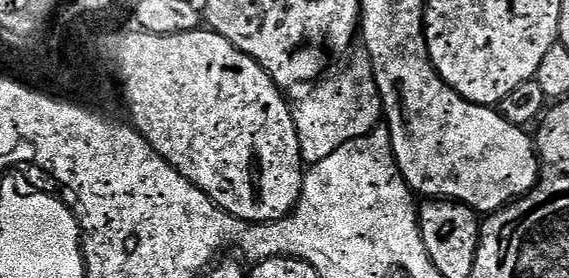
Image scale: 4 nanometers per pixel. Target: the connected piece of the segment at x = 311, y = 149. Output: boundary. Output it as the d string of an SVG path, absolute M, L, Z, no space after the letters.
M362 63L324 75L310 89L312 92L299 105L294 105L295 134L299 143L299 156L304 165L321 162L321 158L329 158L333 150L345 146L345 142L370 132L372 128L380 127L384 119L383 103L370 63Z

